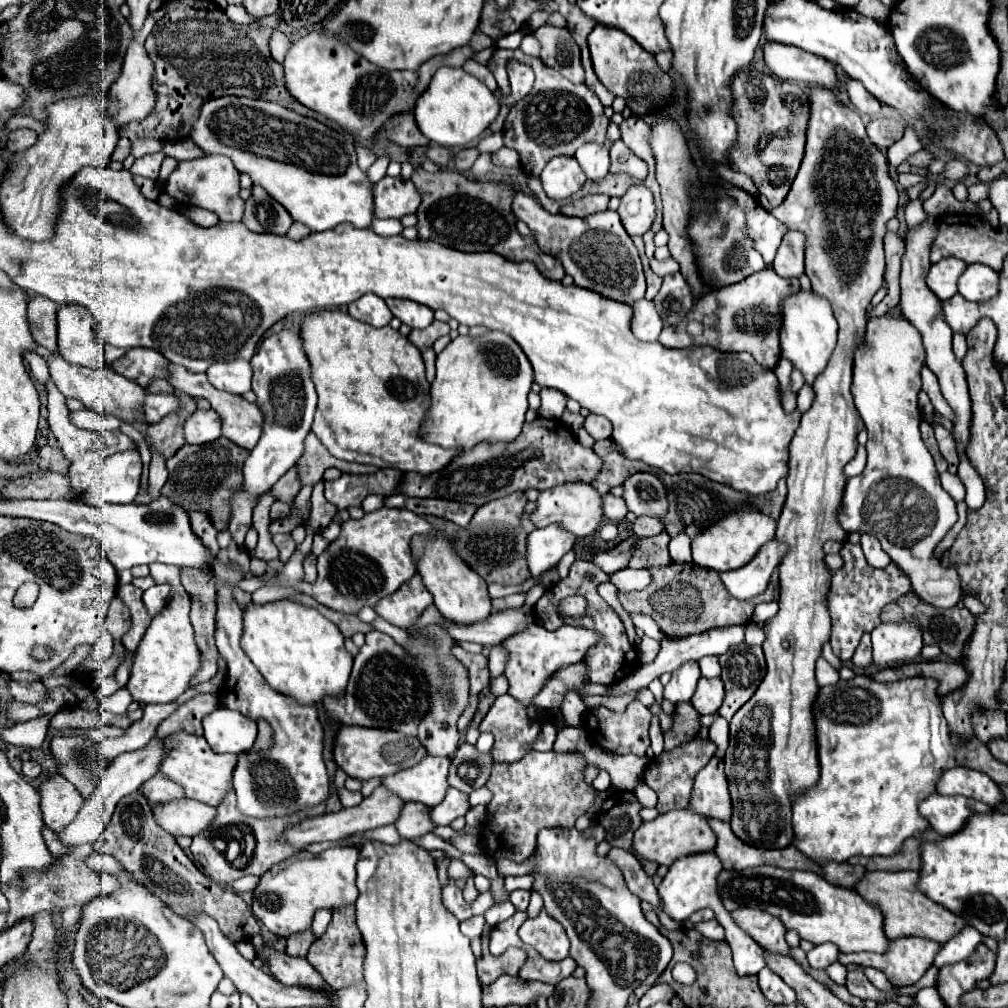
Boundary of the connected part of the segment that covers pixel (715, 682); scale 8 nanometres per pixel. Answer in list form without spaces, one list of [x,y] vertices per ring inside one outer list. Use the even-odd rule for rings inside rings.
[[[700,678],[692,696],[692,706],[700,714],[714,714],[724,700],[724,684],[720,678]]]

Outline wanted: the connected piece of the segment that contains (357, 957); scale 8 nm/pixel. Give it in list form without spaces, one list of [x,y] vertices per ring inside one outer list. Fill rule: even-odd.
[[[346,906],[332,912],[332,920],[326,932],[310,946],[306,960],[316,968],[316,972],[324,978],[328,986],[344,988],[362,980],[364,956],[366,956],[366,946],[362,946],[362,934],[358,932],[356,926],[356,908]]]

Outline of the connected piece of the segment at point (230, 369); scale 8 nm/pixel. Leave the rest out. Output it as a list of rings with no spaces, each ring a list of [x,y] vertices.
[[[246,360],[218,362],[208,370],[208,378],[220,390],[226,390],[230,394],[244,394],[250,390],[252,368]]]

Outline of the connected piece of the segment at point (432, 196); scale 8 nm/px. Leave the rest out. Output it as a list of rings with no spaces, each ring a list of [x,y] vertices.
[[[416,168],[412,174],[412,182],[418,188],[420,196],[422,196],[422,204],[418,206],[416,218],[418,218],[418,236],[424,240],[434,240],[442,246],[448,248],[456,248],[462,252],[496,252],[502,254],[508,260],[532,260],[538,264],[538,268],[542,270],[542,274],[550,276],[552,280],[562,280],[564,276],[564,268],[558,260],[552,260],[550,256],[542,254],[538,244],[534,242],[532,236],[524,238],[518,234],[516,230],[516,218],[510,210],[510,196],[514,192],[514,188],[510,188],[508,184],[498,184],[498,182],[470,182],[466,176],[458,174],[458,172],[438,172],[438,174],[430,174],[424,172],[422,168]]]

